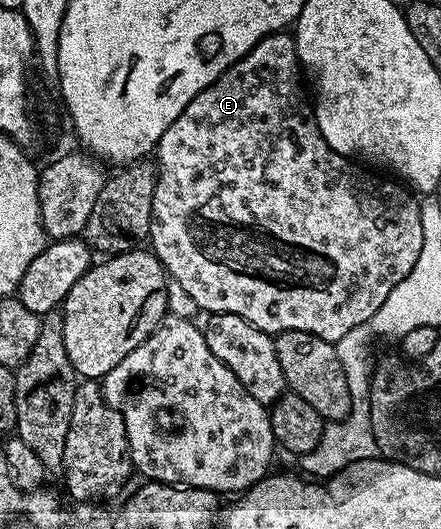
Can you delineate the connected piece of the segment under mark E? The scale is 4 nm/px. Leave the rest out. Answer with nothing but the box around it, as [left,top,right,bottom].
[151,31,422,406]

